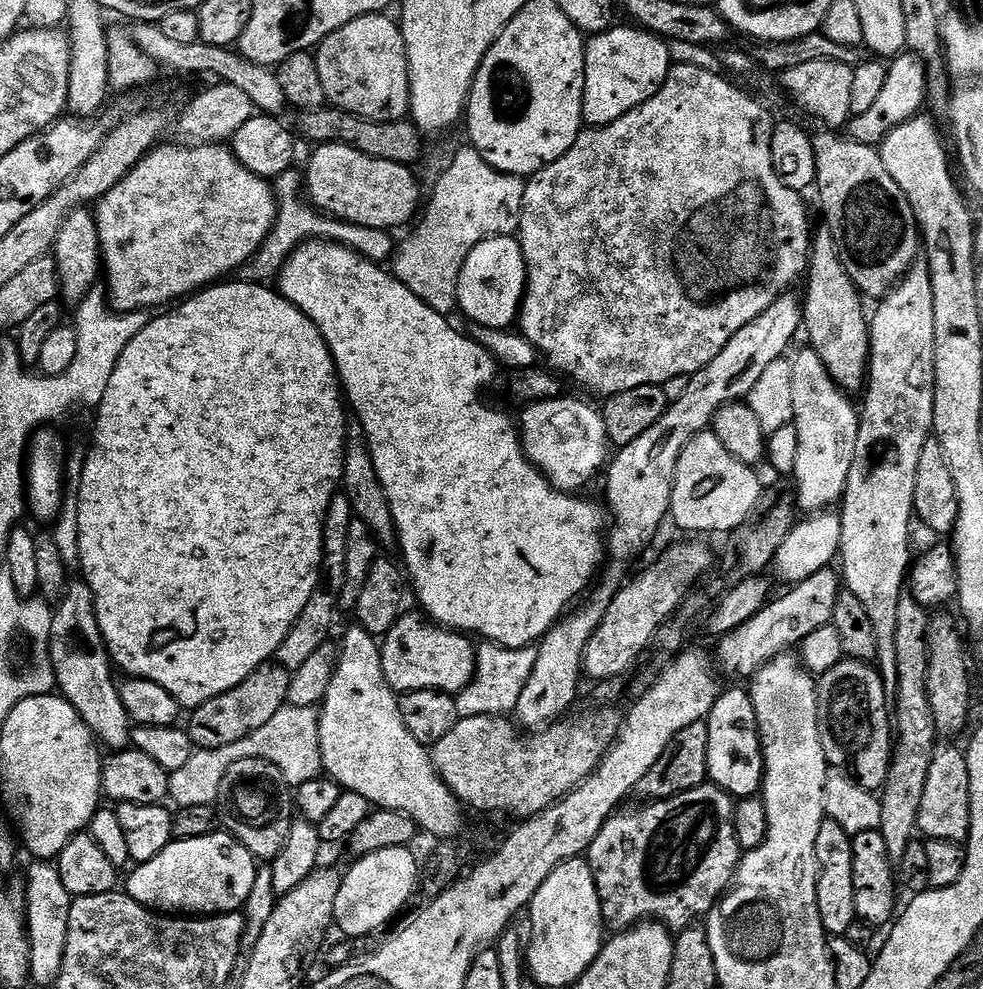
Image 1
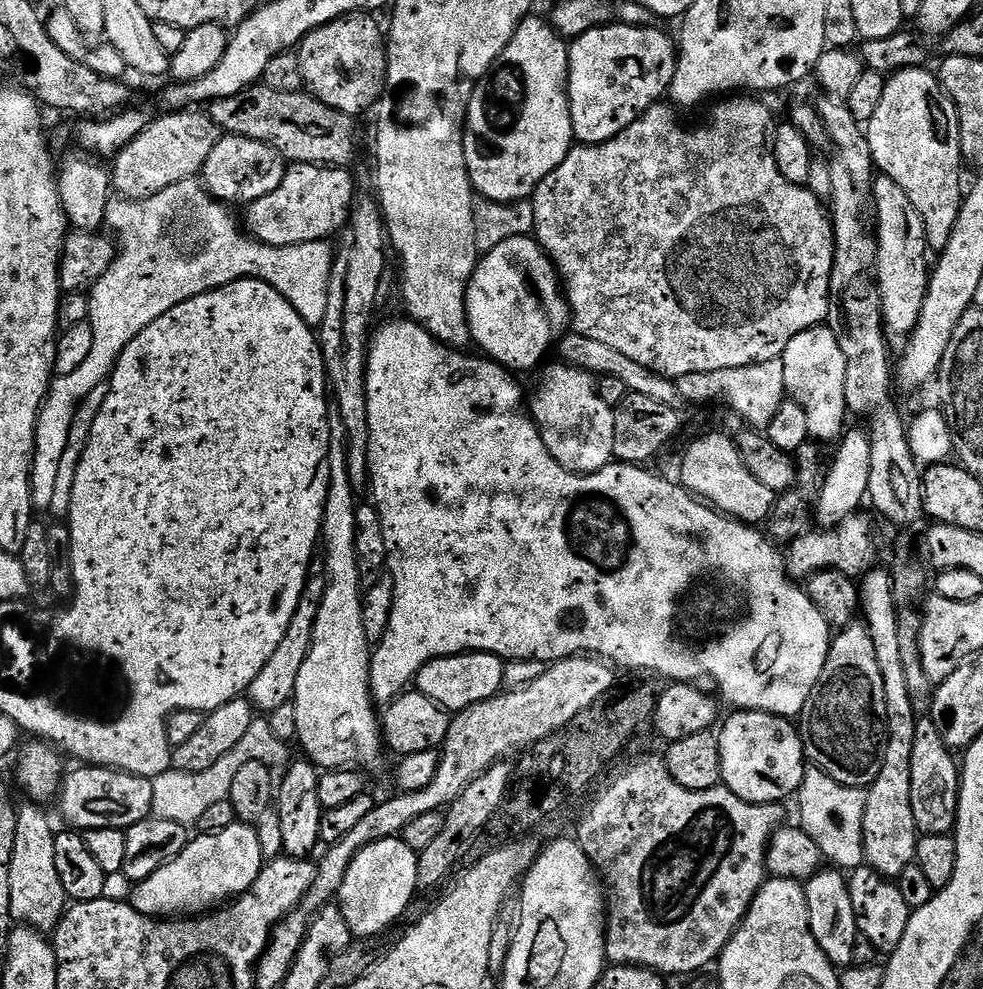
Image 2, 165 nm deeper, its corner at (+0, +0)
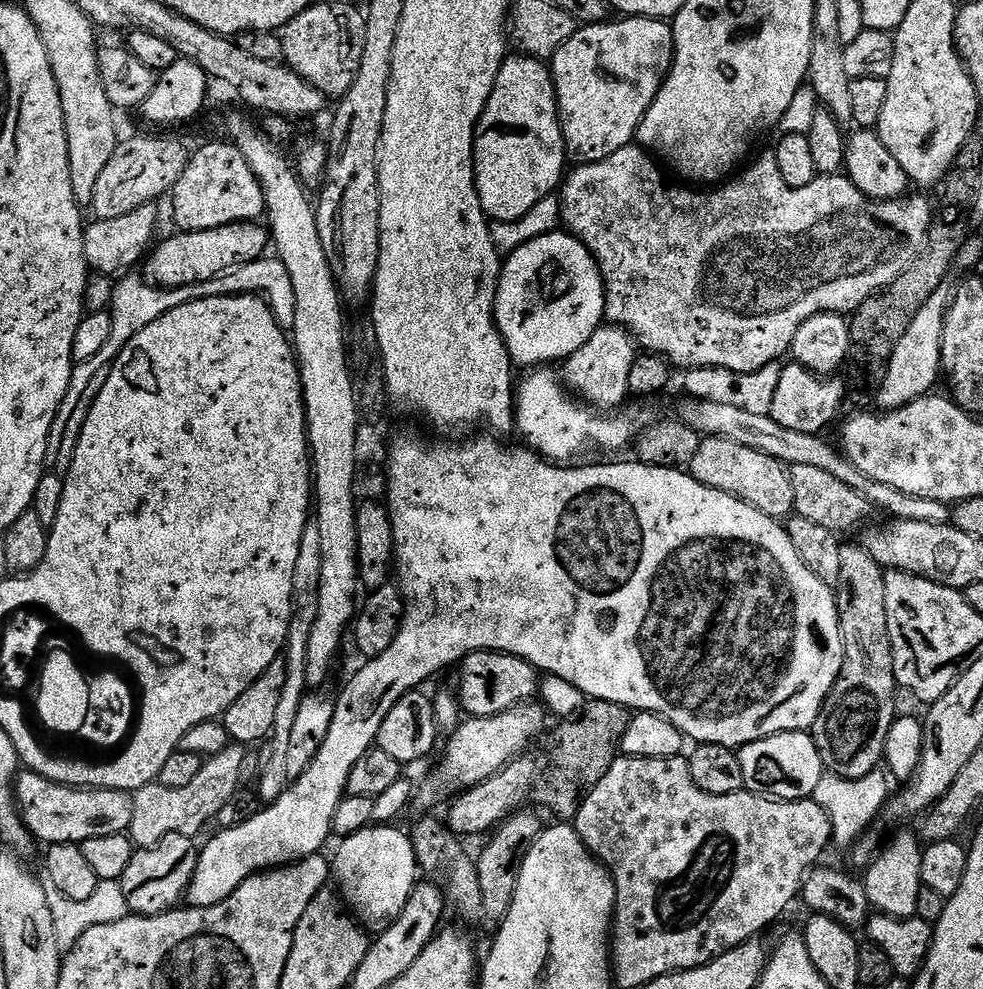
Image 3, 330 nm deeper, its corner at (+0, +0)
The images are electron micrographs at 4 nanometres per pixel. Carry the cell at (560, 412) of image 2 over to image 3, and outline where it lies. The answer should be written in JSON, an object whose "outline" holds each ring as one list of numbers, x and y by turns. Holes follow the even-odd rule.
{"outline":[[601,326,598,330,594,330,594,334,590,334,582,350,574,350,574,354,563,361,562,383,569,393,575,394,593,409,619,409,627,401,624,399,629,399,630,370,637,355,638,345,625,328]]}

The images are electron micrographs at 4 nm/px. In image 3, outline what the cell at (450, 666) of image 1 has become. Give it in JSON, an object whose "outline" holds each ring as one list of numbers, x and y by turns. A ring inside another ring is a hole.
{"outline":[[469,652,460,661,458,671,460,671,458,699,461,709,469,717,493,716,535,697,532,695,536,692,537,669,517,656,505,652]]}

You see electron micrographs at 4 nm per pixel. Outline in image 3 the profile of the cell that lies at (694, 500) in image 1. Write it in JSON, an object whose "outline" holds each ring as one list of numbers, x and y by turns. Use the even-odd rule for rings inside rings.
{"outline":[[713,436,701,439,698,454,694,454,690,465,690,474,698,482,714,490,722,490,762,510,762,514,773,516,775,520,783,521,793,515,794,488,791,471,780,461,766,454,758,454,758,450,738,446,738,442,726,442,726,438]]}

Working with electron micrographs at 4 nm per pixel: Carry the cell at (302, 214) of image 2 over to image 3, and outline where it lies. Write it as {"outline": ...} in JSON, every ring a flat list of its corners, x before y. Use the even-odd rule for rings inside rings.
{"outline":[[249,222,246,224,227,224,226,226,218,226,214,230,202,230,202,231,192,231,192,232,176,232,175,235,166,239,164,242,159,241,154,247,153,250,149,253,149,256,146,260,146,268,145,275,149,278,149,281,156,285,159,288,185,288,188,285,196,285,201,284,202,282,210,282,211,280,215,280,217,276,223,276,226,272,233,272,235,268,241,268,242,266,246,266,250,262,254,262,255,260,261,259,265,255,264,252,269,251,270,248,270,232,267,227,263,223,260,222]]}

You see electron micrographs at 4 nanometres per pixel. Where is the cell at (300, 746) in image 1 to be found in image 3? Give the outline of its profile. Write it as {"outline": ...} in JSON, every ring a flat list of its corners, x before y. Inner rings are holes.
{"outline":[[229,743,226,750,217,756,209,756,201,763,198,778,190,782,190,786,167,788,158,782,142,786,132,796,134,818,130,818,127,835,132,837,132,843,137,849,149,848,170,834,182,834,195,837,196,831,204,823,215,821,218,810,228,801,242,784,240,771,245,749,241,745]]}

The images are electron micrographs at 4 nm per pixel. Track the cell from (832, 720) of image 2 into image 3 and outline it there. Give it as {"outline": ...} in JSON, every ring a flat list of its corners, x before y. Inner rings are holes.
{"outline":[[845,543,840,549,842,554,842,570,838,582,834,586,836,605,840,615,840,637,842,638,842,670,830,694,824,700,818,718,812,723,810,735,818,746,818,754,822,758,825,769,831,775,841,776,847,780,857,780,866,774,877,771,884,758,886,734,896,721,896,692,898,685,894,666,890,638,886,630,886,598,884,597,884,573,874,558,859,543]]}

